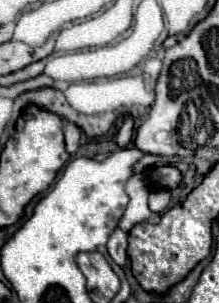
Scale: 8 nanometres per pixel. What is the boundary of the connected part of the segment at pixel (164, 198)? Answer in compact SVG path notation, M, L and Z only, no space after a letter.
M158 190L150 194L150 210L152 212L164 212L170 202L170 192L168 190Z

